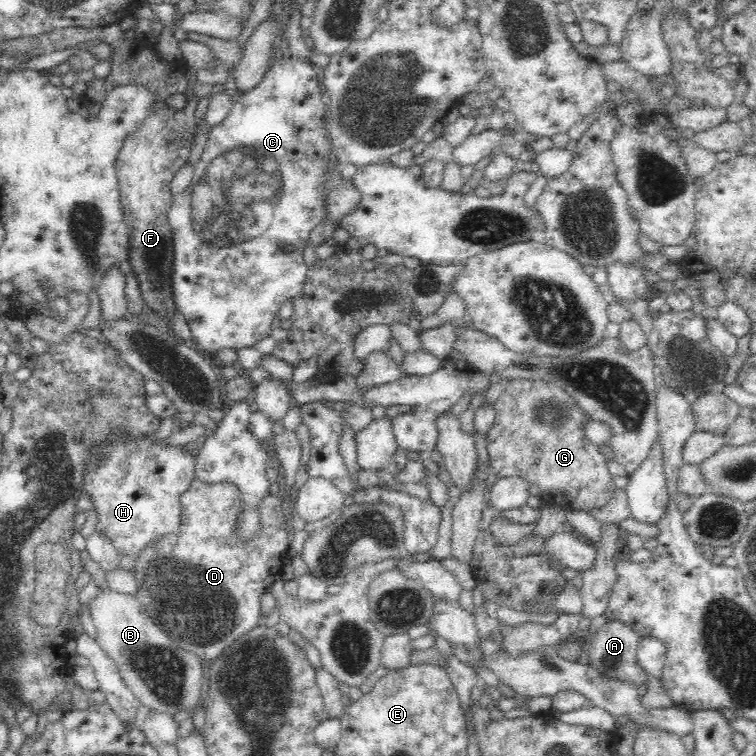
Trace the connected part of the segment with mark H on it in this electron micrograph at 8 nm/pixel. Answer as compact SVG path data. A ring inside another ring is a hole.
M152 435L144 436L134 442L116 442L108 446L104 461L93 461L86 466L84 491L93 500L98 515L96 529L102 529L112 537L122 556L138 556L156 536L174 533L181 519L180 495L188 490L195 475L195 457L183 446L166 446L166 438L155 441Z

